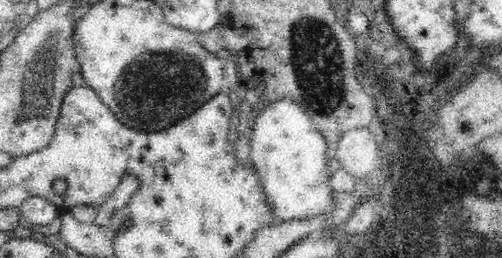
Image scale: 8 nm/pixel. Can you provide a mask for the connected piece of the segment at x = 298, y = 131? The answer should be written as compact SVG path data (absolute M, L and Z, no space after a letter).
M291 98L266 102L250 133L250 161L256 169L265 198L272 207L272 217L277 222L302 220L326 214L332 208L333 189L327 176L327 142Z

